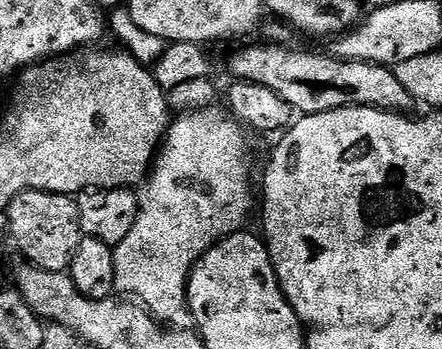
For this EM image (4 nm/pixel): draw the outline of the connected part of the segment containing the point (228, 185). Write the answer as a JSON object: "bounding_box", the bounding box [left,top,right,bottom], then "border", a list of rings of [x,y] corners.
{"bounding_box":[114,110,253,330],"border":[[[215,110],[185,112],[179,116],[182,118],[172,119],[147,179],[149,191],[140,195],[141,211],[135,228],[131,228],[122,242],[116,243],[114,251],[117,290],[144,306],[158,322],[179,330],[194,325],[189,311],[189,277],[193,267],[216,242],[242,233],[253,210],[253,162],[245,155],[249,150],[246,131],[240,122],[224,113],[216,114]]]}

